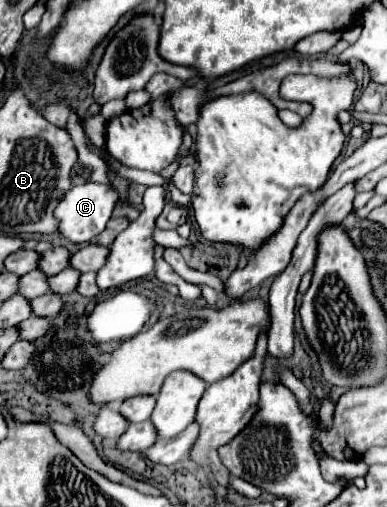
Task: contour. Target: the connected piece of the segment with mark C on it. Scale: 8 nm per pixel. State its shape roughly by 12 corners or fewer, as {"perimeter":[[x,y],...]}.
{"perimeter":[[111,183],[71,187],[55,211],[59,233],[91,241],[113,215]]}

